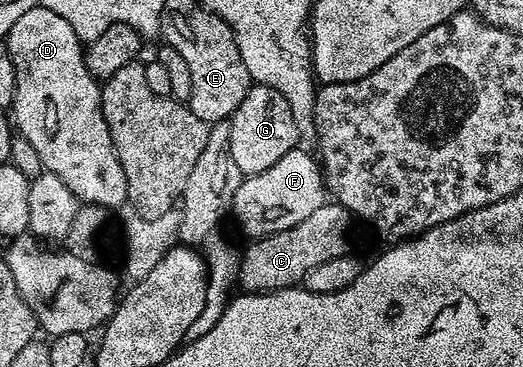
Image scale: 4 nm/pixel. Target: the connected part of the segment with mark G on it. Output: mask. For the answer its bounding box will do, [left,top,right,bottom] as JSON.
[227,85,301,176]

